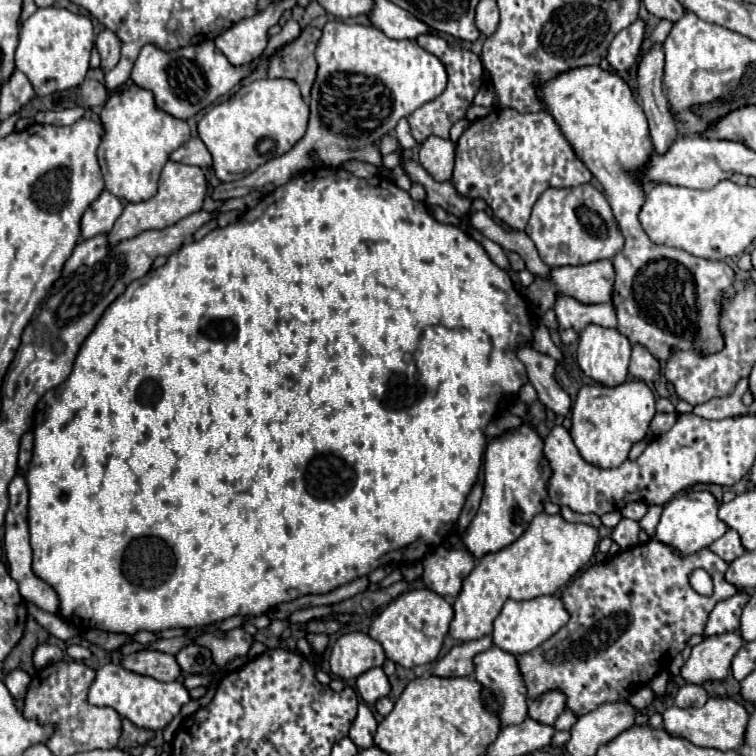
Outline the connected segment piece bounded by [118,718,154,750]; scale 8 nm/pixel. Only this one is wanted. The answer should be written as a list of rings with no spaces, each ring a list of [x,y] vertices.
[[[122,720],[122,736],[120,736],[120,742],[118,742],[118,746],[120,748],[134,748],[134,746],[144,746],[144,744],[148,744],[150,740],[154,738],[154,732],[150,732],[150,730],[144,730],[144,728],[138,728],[138,726],[134,726],[130,720]]]

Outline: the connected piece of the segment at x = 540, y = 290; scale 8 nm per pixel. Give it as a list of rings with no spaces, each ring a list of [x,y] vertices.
[[[598,260],[590,264],[580,264],[580,266],[560,266],[560,268],[550,268],[548,278],[536,276],[534,282],[526,288],[526,302],[530,304],[532,310],[536,312],[546,312],[554,308],[556,296],[570,296],[582,304],[600,304],[600,302],[610,302],[612,300],[612,288],[614,288],[614,268],[610,260]]]

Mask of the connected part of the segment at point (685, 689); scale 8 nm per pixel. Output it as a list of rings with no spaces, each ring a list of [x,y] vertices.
[[[684,684],[676,698],[674,698],[674,704],[680,706],[680,708],[696,708],[696,706],[702,706],[704,702],[708,700],[708,694],[702,686],[696,686],[696,684]]]

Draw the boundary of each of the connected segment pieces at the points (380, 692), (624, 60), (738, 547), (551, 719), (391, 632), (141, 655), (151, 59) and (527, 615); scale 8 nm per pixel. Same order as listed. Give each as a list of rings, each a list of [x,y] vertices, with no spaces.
[[[372,668],[358,676],[356,690],[366,704],[376,704],[380,698],[386,698],[390,694],[390,682],[382,668]]]
[[[636,20],[632,26],[618,32],[616,38],[612,40],[612,44],[608,48],[608,56],[606,56],[610,68],[618,74],[626,72],[638,56],[642,40],[644,40],[644,22],[642,20]]]
[[[728,530],[720,540],[716,540],[716,542],[712,542],[710,544],[710,550],[712,552],[716,552],[722,560],[726,560],[726,562],[732,562],[732,560],[736,560],[738,556],[742,556],[746,550],[744,550],[744,546],[742,546],[742,542],[740,542],[740,536],[738,536],[738,532],[736,530]]]
[[[548,690],[534,698],[528,708],[528,716],[540,720],[542,724],[554,724],[556,718],[566,708],[566,694],[562,690]]]
[[[414,588],[392,600],[370,626],[370,638],[380,642],[386,656],[404,668],[434,662],[454,618],[452,604],[428,588]]]
[[[140,650],[122,658],[122,666],[130,672],[152,676],[160,682],[172,682],[182,676],[182,670],[172,654],[158,650]]]
[[[296,20],[286,22],[282,32],[270,38],[264,54],[260,58],[256,58],[252,64],[240,66],[240,68],[232,68],[232,64],[228,64],[226,56],[214,46],[214,42],[202,42],[196,46],[186,46],[186,48],[178,48],[178,50],[170,50],[170,52],[160,50],[154,44],[146,44],[140,50],[140,56],[132,68],[132,80],[138,86],[154,92],[154,100],[156,100],[158,108],[172,114],[174,118],[188,120],[188,118],[196,116],[200,110],[208,108],[218,96],[230,92],[244,76],[250,74],[250,70],[258,64],[258,60],[266,60],[272,52],[276,52],[276,48],[280,48],[280,44],[292,42],[298,34],[300,34],[300,24]]]
[[[536,596],[532,600],[508,600],[502,608],[502,612],[498,614],[498,618],[494,620],[494,646],[512,652],[512,654],[524,654],[534,650],[536,646],[540,646],[544,640],[548,640],[552,634],[556,634],[562,626],[566,626],[568,622],[568,612],[560,600],[560,596]]]

